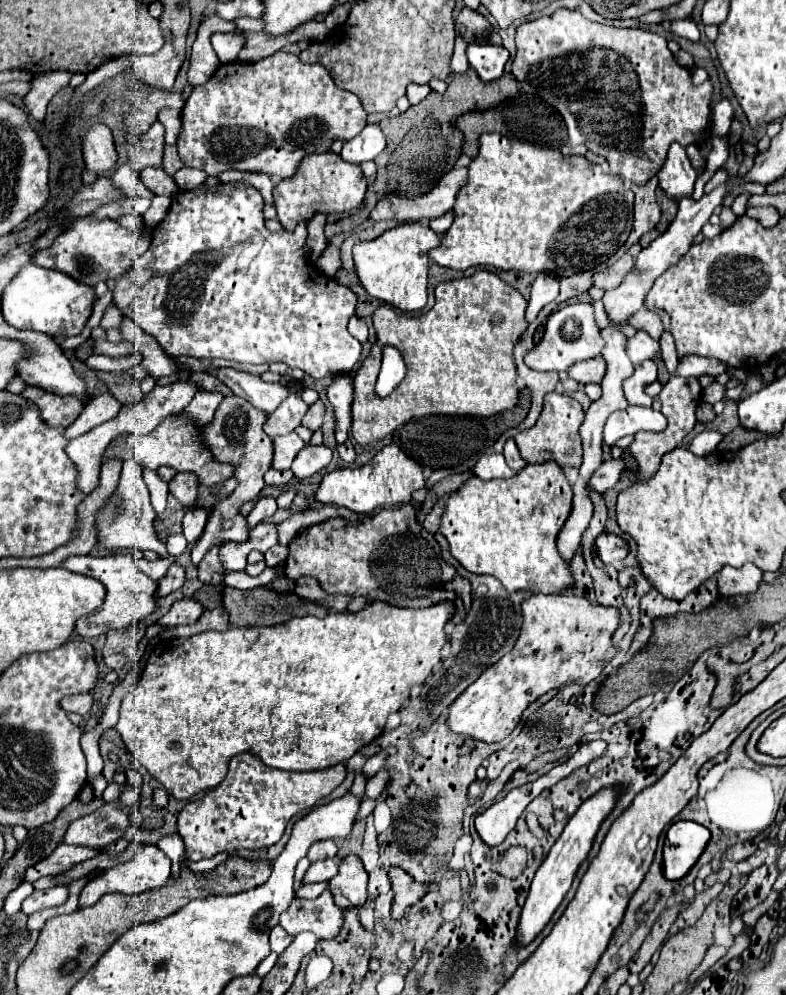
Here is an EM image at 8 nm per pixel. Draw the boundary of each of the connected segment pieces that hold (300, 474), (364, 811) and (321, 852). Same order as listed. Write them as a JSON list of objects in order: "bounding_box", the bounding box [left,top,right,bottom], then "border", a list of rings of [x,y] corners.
[{"bounding_box":[292,444,332,478],"border":[[[324,444],[320,446],[304,446],[302,452],[292,462],[292,472],[296,478],[310,478],[316,472],[324,470],[332,460],[332,450]]]},{"bounding_box":[356,792,386,821],"border":[[[382,792],[382,796],[379,796],[376,799],[365,798],[362,801],[360,809],[357,813],[356,821],[361,820],[361,819],[369,816],[373,812],[378,801],[381,799],[384,800],[384,798],[386,798],[386,792]]]},{"bounding_box":[308,840,338,862],"border":[[[322,840],[312,844],[310,852],[308,852],[308,860],[310,862],[318,862],[318,860],[326,860],[326,858],[334,858],[338,852],[338,846],[334,840]]]}]

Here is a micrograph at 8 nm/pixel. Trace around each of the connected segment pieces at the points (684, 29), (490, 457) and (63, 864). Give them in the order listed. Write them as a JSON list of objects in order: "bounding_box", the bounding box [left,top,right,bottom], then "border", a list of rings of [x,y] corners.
[{"bounding_box":[670,20,700,42],"border":[[[676,20],[676,22],[672,22],[670,30],[672,30],[672,34],[676,34],[680,38],[686,38],[690,42],[700,42],[700,30],[692,20]]]},{"bounding_box":[470,454,516,480],"border":[[[486,454],[482,456],[476,466],[470,468],[470,472],[482,480],[492,480],[492,478],[512,478],[516,472],[508,468],[506,460],[502,454]]]},{"bounding_box":[26,844,98,882],"border":[[[58,844],[56,850],[40,860],[38,864],[30,866],[26,870],[26,880],[28,882],[36,882],[38,878],[42,876],[56,876],[56,874],[62,874],[66,870],[70,870],[74,864],[80,864],[88,858],[94,858],[98,854],[96,848],[88,848],[88,846],[68,846],[68,844]]]}]

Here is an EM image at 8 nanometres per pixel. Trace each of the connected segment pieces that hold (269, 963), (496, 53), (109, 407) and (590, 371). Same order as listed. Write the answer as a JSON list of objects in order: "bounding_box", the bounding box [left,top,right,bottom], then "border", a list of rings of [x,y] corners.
[{"bounding_box":[256,952,278,978],"border":[[[270,952],[270,954],[268,954],[268,958],[264,958],[264,960],[260,962],[260,966],[258,966],[256,974],[258,974],[260,978],[264,978],[264,976],[272,970],[272,966],[276,964],[276,960],[278,960],[278,954],[276,954],[276,952]]]},{"bounding_box":[468,44,508,82],"border":[[[470,44],[468,46],[468,62],[484,82],[492,82],[504,74],[504,66],[508,62],[508,50],[504,46],[492,44]]]},{"bounding_box":[64,392,120,440],"border":[[[106,392],[102,396],[96,396],[84,408],[84,412],[80,414],[80,418],[66,428],[64,434],[66,434],[68,440],[72,440],[72,438],[88,432],[92,426],[98,426],[98,424],[102,424],[106,420],[112,420],[118,412],[120,412],[120,402],[110,392]]]},{"bounding_box":[568,356,606,386],"border":[[[596,356],[588,362],[580,362],[580,364],[574,364],[570,370],[568,370],[568,376],[574,378],[580,386],[588,384],[588,382],[596,382],[600,384],[602,378],[604,378],[604,372],[606,372],[606,360],[602,356]]]}]

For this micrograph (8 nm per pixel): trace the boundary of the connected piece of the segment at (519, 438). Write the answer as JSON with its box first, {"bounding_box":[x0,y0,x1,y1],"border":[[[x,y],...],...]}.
{"bounding_box":[514,392,584,466],"border":[[[550,392],[544,398],[544,410],[540,414],[540,420],[530,430],[524,430],[514,436],[522,458],[528,464],[542,464],[542,462],[554,460],[560,466],[580,466],[582,444],[580,444],[578,428],[580,428],[582,420],[584,420],[584,410],[574,398],[570,398],[566,394]]]}

